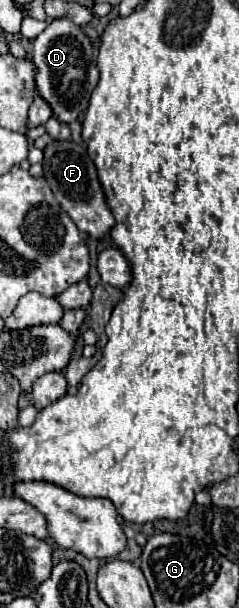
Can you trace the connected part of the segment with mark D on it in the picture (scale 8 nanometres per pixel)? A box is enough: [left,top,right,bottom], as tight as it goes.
[32,16,100,124]

